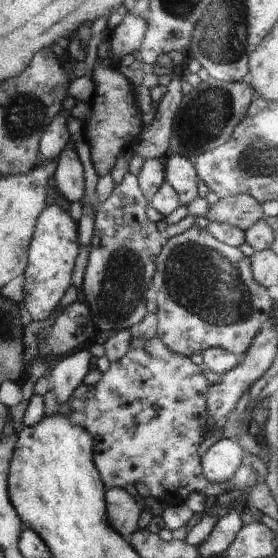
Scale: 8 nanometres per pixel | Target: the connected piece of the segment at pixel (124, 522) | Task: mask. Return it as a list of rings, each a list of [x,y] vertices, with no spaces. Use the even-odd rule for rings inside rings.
[[[121,488],[107,490],[107,504],[109,504],[111,524],[117,528],[117,532],[121,532],[129,540],[139,530],[143,508],[127,490]]]

